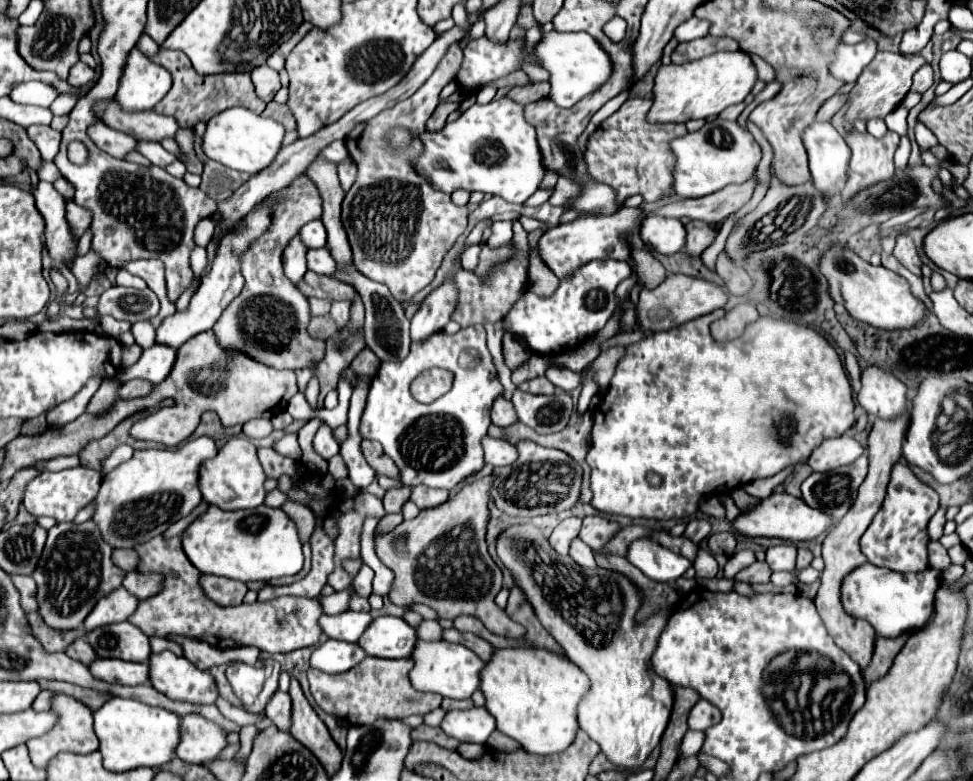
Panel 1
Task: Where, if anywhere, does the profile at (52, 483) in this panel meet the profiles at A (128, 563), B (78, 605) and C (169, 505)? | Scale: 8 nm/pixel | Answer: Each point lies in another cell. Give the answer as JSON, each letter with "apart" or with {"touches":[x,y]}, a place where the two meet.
{"A":"apart","B":{"touches":[65,521]},"C":{"touches":[98,489]}}

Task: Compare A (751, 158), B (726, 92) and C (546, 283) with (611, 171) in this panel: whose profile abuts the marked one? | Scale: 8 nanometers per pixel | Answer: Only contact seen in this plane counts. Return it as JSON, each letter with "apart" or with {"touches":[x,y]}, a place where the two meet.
{"A":{"touches":[675,161]},"B":{"touches":[659,123]},"C":"apart"}

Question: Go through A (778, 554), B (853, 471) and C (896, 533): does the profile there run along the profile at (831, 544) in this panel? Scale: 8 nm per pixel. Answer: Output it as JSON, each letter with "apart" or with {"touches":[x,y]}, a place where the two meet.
{"A":"apart","B":{"touches":[858,488]},"C":{"touches":[877,512]}}

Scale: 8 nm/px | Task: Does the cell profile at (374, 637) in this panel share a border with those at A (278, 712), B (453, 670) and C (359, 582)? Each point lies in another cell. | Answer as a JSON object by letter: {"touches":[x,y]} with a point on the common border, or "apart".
{"A":"apart","B":{"touches":[413,648]},"C":"apart"}

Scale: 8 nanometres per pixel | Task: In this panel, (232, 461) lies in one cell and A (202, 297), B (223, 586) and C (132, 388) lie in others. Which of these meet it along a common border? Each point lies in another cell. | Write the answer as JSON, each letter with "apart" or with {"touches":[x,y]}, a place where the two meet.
{"A":"apart","B":"apart","C":"apart"}

